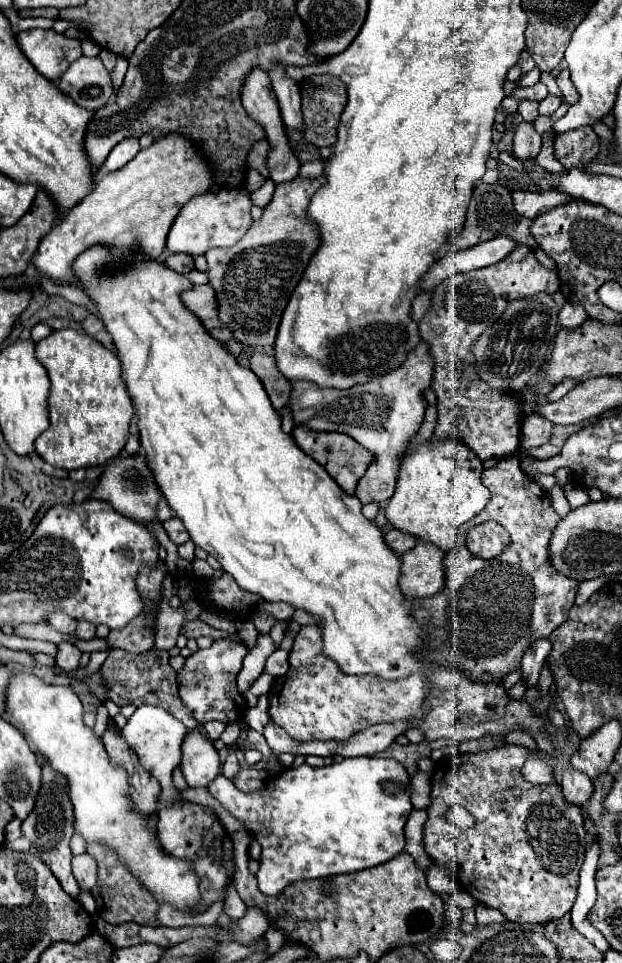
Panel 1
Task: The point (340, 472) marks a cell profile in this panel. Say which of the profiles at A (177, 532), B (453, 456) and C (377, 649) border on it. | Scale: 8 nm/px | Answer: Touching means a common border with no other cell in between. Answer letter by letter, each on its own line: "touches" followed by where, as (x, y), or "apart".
A: apart
B: apart
C: touches (321, 465)

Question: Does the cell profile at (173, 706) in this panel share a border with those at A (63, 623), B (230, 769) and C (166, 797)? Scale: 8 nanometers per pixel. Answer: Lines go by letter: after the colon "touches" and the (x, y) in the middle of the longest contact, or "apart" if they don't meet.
A: apart
B: apart
C: touches (168, 713)

